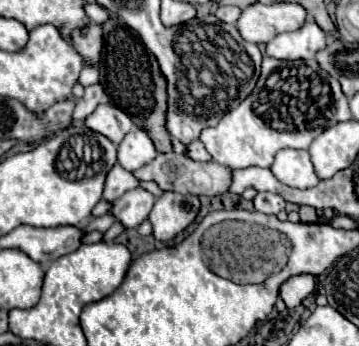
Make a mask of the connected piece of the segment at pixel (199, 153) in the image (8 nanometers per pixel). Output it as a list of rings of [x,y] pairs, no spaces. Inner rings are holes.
[[[193,141],[193,143],[189,143],[189,153],[187,153],[191,159],[195,159],[195,161],[209,161],[211,159],[211,155],[207,155],[207,151],[205,151],[205,147],[203,147],[203,143],[201,141]]]

